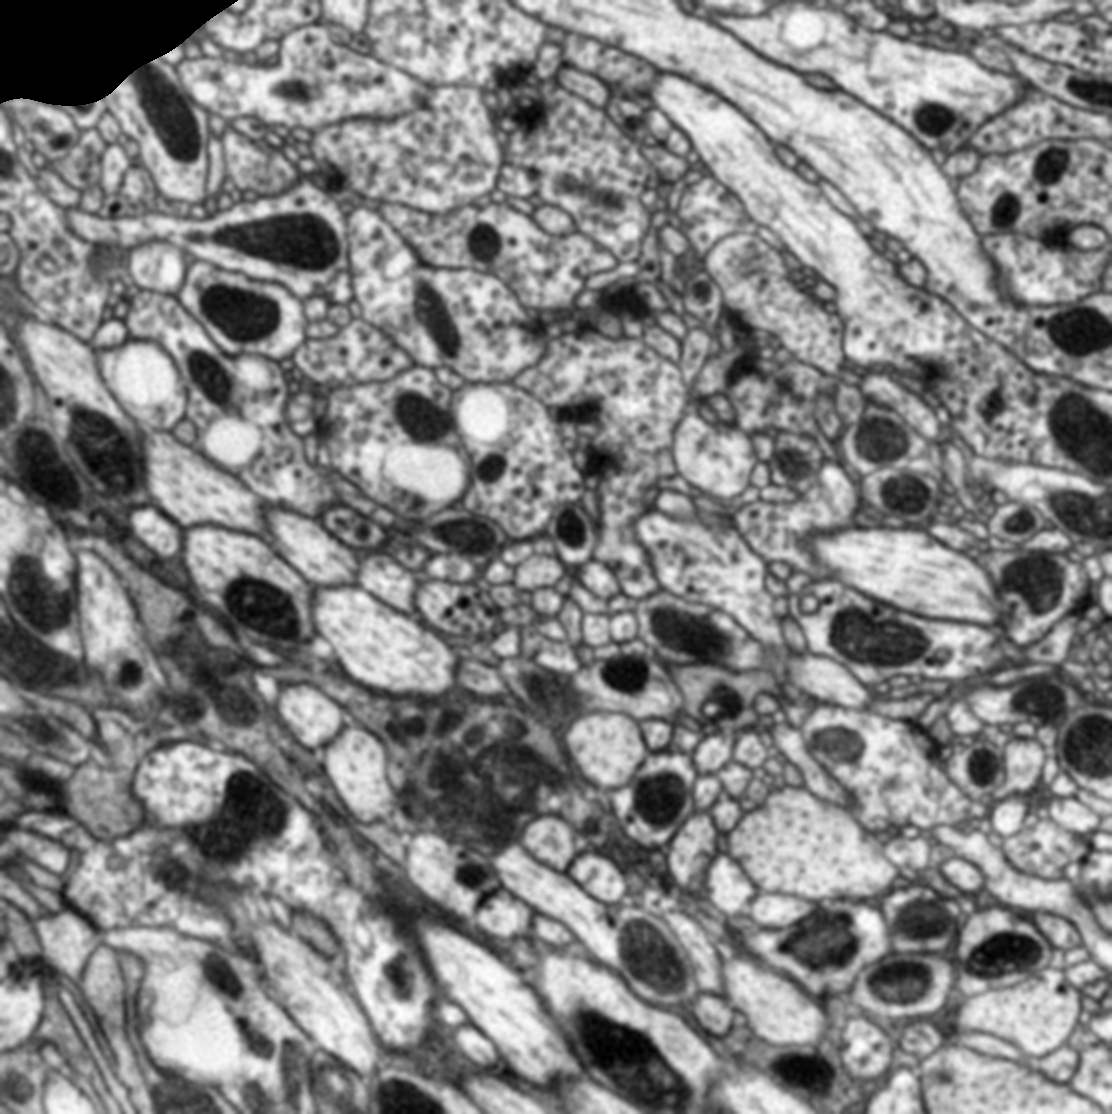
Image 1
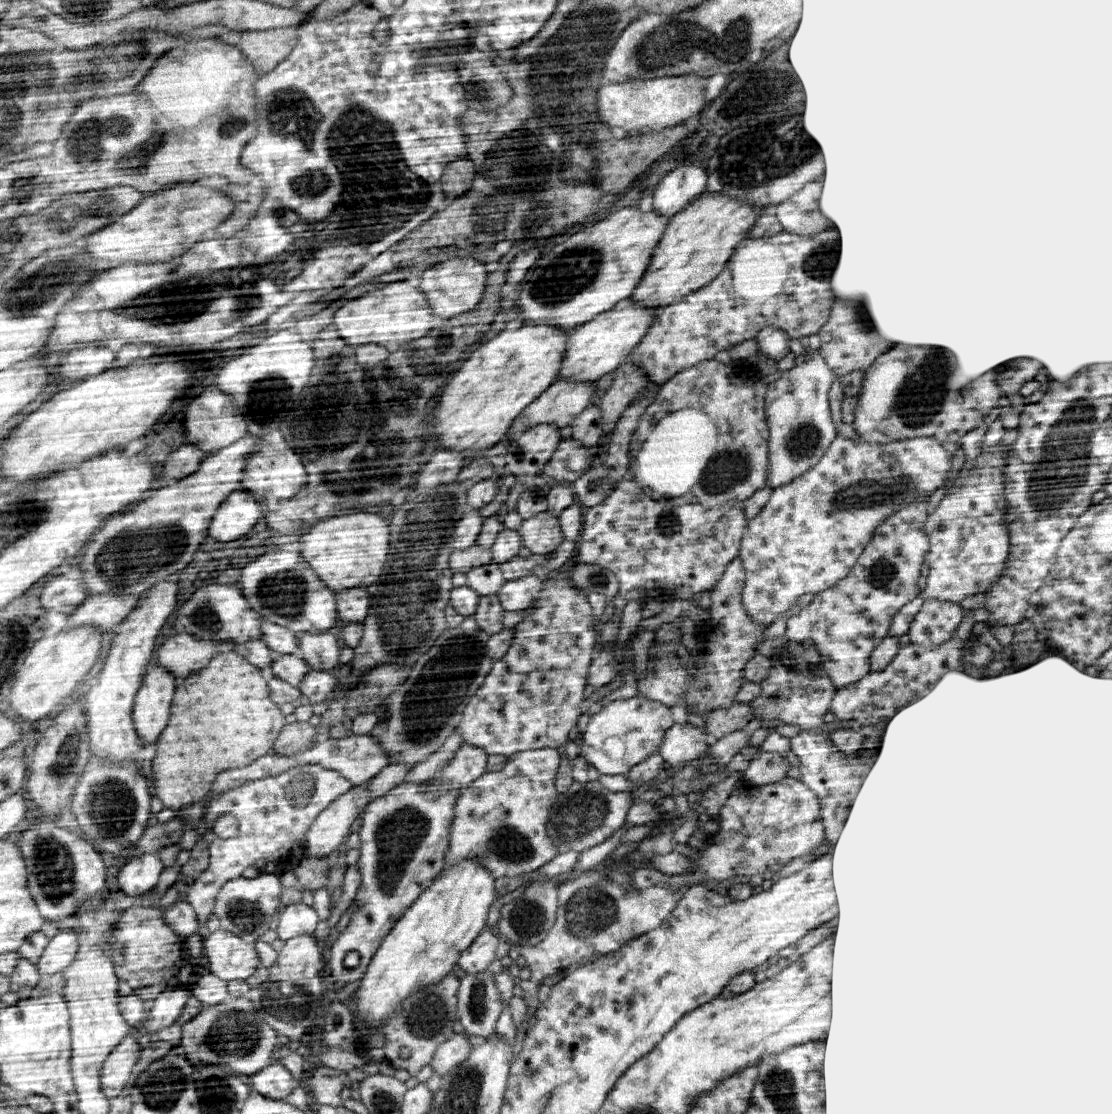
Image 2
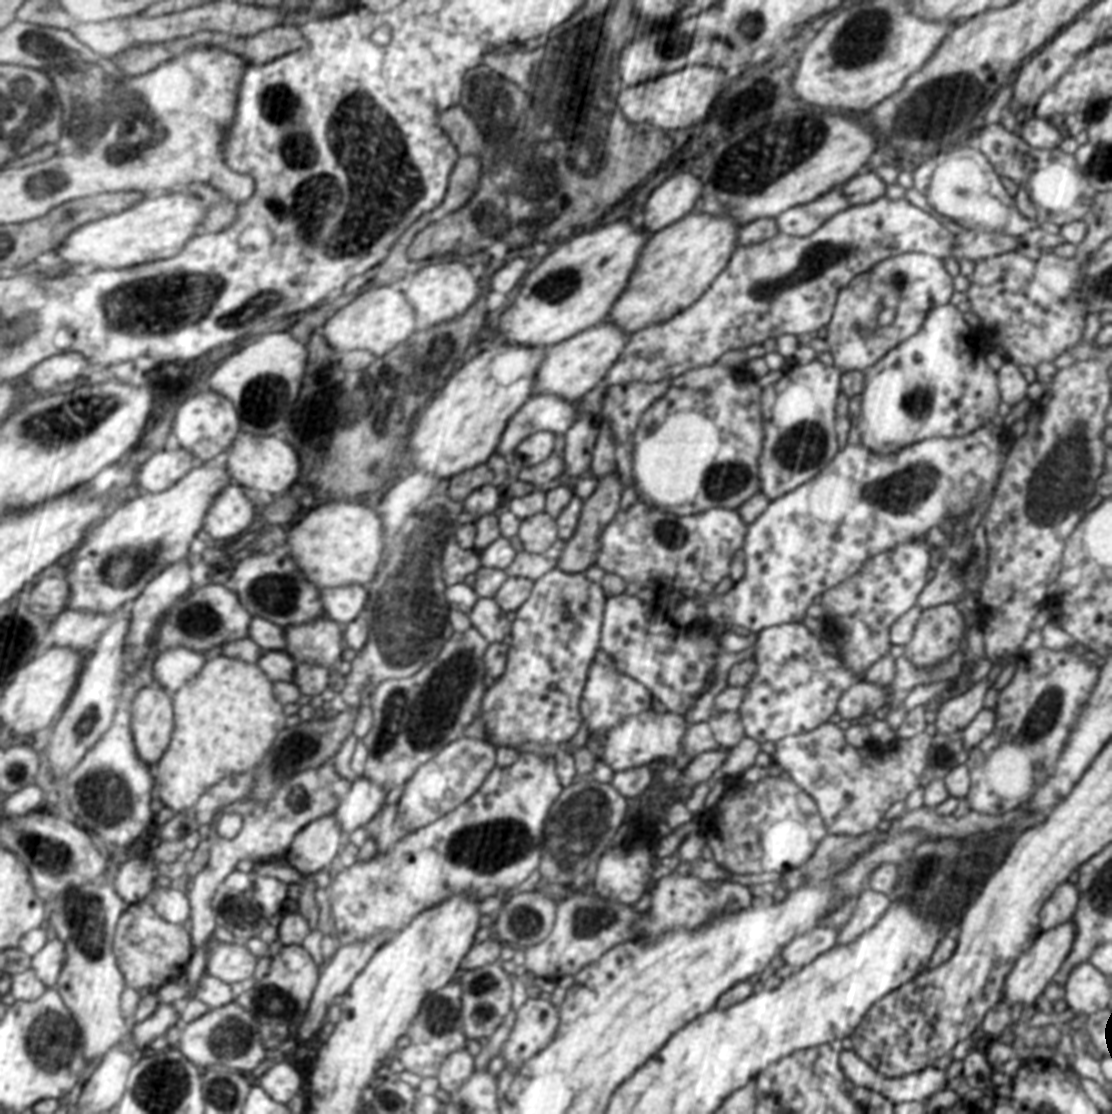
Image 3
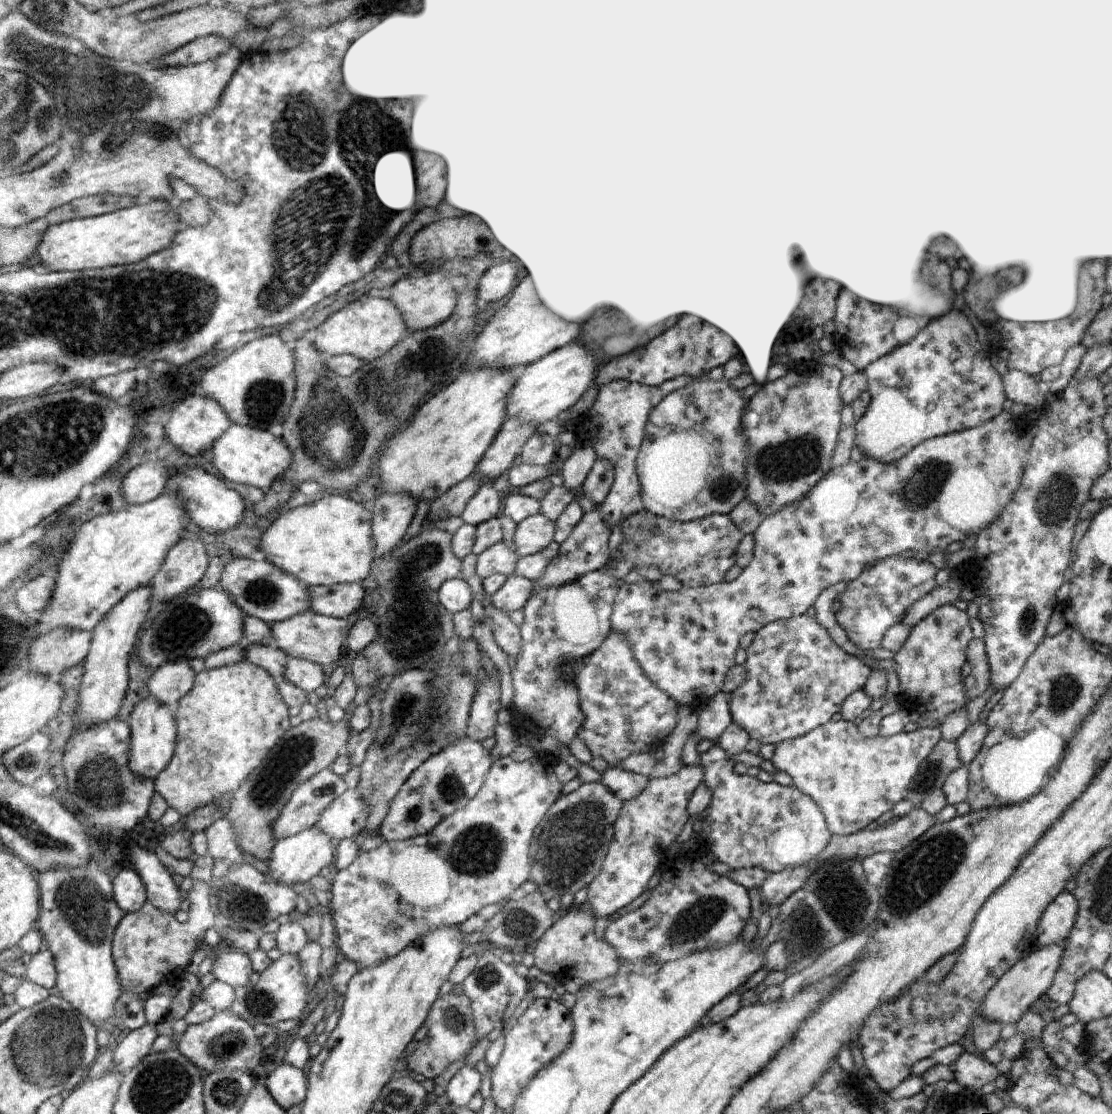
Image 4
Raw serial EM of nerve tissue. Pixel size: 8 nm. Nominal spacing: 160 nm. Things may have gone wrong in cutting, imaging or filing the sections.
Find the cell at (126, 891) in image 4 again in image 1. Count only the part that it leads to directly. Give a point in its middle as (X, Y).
(959, 872)

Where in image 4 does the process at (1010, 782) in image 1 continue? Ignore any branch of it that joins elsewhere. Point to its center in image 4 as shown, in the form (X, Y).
(234, 968)

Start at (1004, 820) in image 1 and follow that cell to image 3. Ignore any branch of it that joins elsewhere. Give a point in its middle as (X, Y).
(173, 905)

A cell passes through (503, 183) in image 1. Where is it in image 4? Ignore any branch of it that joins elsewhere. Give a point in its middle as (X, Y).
(929, 666)

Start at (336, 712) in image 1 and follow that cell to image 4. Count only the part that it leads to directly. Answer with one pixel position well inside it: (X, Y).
(426, 302)

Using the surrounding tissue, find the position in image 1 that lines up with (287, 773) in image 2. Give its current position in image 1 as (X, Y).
(833, 762)

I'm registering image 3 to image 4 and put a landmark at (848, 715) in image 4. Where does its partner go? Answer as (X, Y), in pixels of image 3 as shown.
(848, 715)

